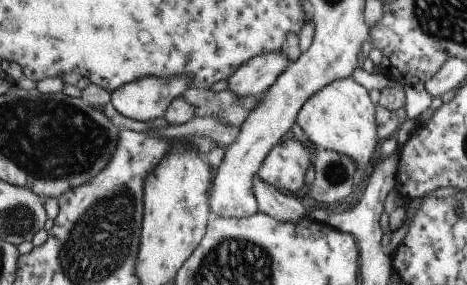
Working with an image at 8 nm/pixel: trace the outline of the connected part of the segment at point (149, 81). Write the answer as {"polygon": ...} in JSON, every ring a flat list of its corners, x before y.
{"polygon":[[145,77,126,84,111,93,112,106,126,118,138,122,152,122,165,117,170,104,191,86,187,77,160,79]]}

